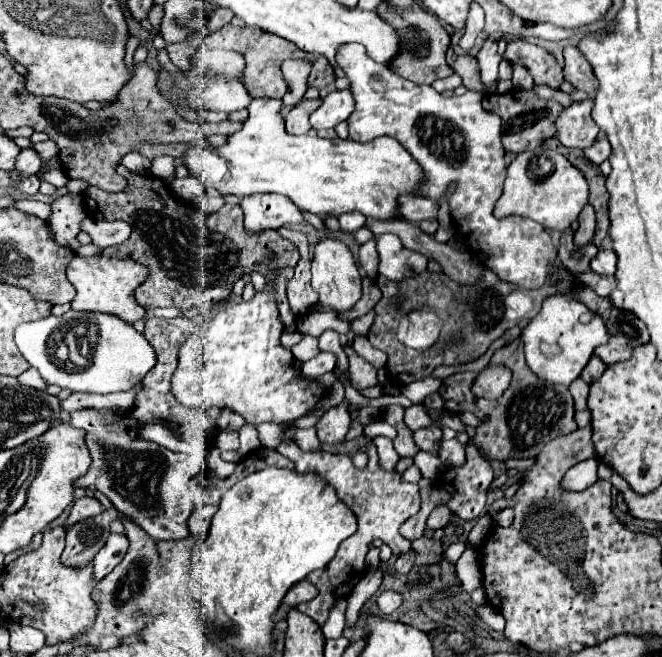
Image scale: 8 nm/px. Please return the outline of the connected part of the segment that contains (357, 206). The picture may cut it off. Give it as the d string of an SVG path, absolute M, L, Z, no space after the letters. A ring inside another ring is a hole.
M255 98L247 106L249 118L245 120L243 128L227 138L223 148L213 148L205 140L189 150L183 156L183 164L189 168L193 176L197 176L205 186L219 190L221 194L233 196L247 196L253 192L275 192L289 196L301 210L313 212L317 216L339 216L345 212L361 212L365 218L403 218L399 214L399 196L415 194L425 182L425 172L419 162L393 138L381 136L367 144L359 144L353 140L341 138L319 138L319 136L291 136L285 132L283 118L279 116L281 100L275 98Z

